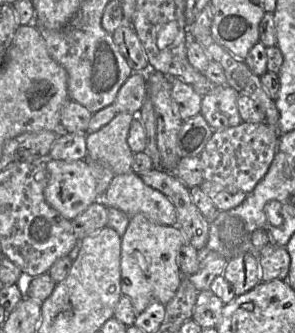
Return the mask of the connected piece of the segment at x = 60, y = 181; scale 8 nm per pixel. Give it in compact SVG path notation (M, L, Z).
M48 158L49 179L44 190L47 203L61 216L73 220L99 200L96 181L86 159Z

